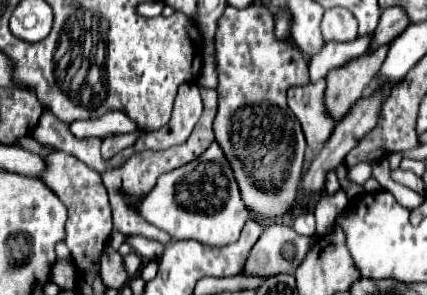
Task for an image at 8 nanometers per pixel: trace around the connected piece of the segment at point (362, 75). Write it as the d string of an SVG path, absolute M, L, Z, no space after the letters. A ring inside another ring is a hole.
M386 47L366 51L364 55L344 63L338 69L332 69L326 75L326 107L336 121L340 121L352 109L352 105L362 97L364 89L374 81L378 67L382 67L382 59L386 59Z

